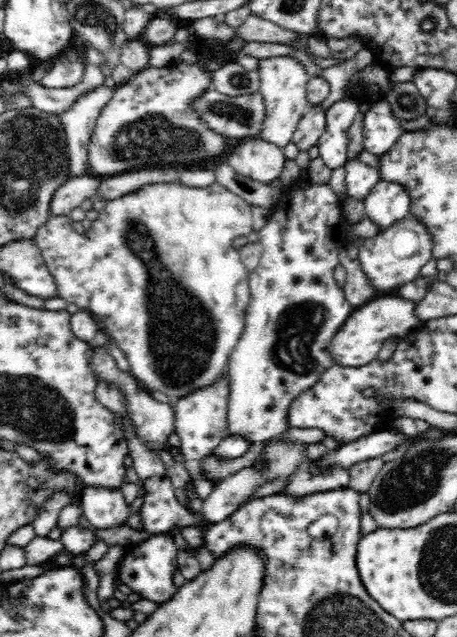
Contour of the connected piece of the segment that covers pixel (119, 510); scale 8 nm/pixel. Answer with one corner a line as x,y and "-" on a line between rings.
84,485
77,501
81,511
83,511
83,516
96,529
113,528
113,526
121,526
121,524
126,524
127,522
130,506
125,503
125,496
121,492
120,487
107,488
106,486

